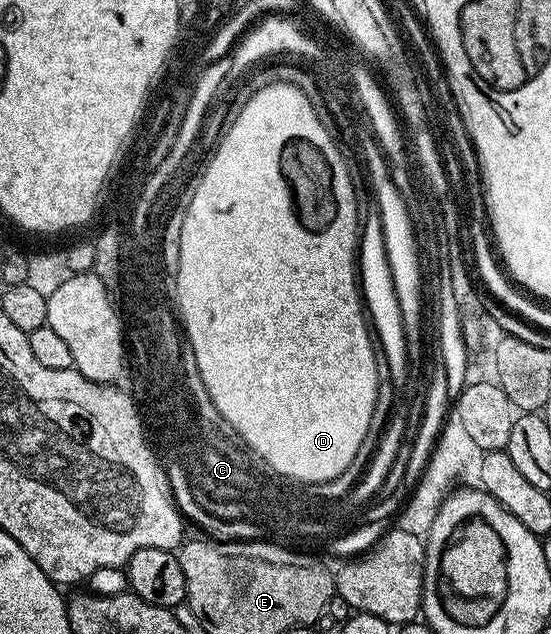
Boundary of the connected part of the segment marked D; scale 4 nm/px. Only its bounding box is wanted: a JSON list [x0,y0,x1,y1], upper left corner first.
[177,83,377,483]

